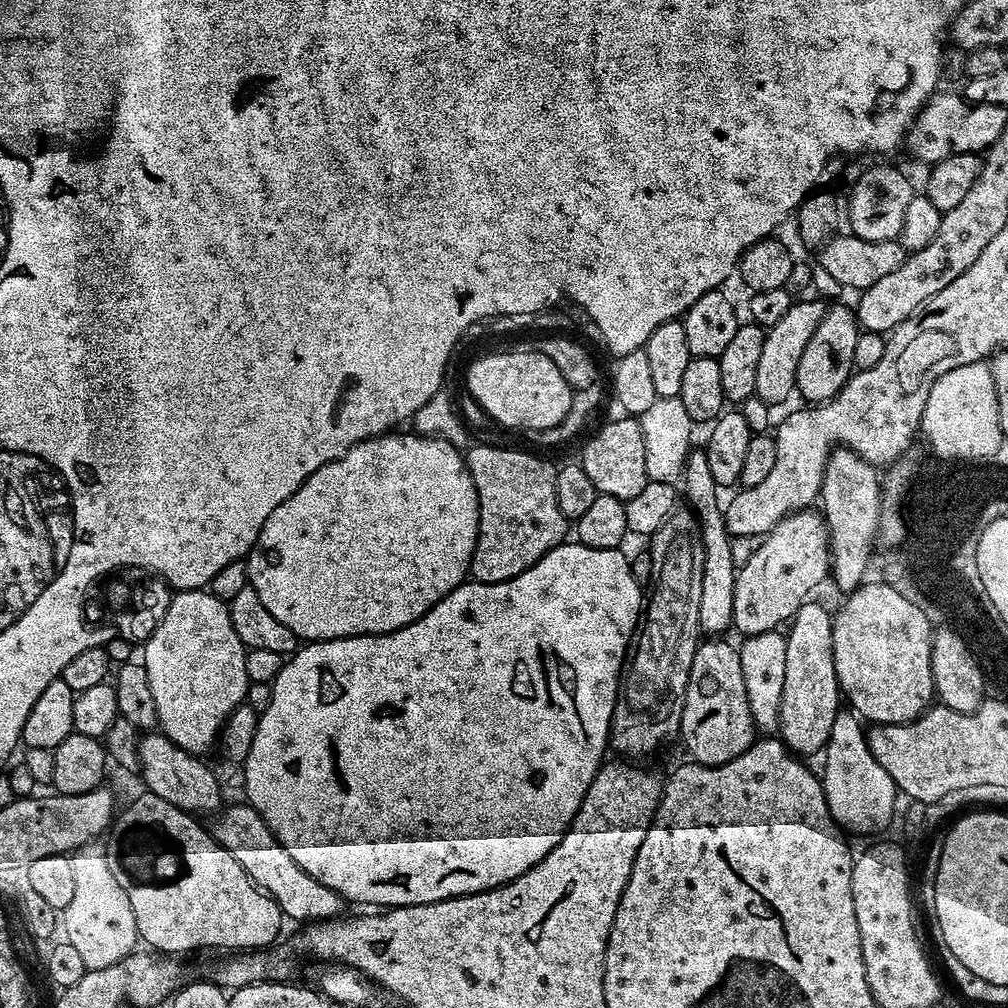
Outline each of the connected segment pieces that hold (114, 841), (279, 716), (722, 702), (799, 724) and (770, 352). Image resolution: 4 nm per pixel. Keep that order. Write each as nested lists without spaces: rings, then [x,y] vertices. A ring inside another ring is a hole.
[[[147,791],[144,796],[138,798],[137,801],[129,803],[124,813],[117,815],[113,819],[107,833],[106,839],[103,841],[102,847],[106,863],[110,866],[110,874],[114,874],[114,879],[118,881],[118,886],[122,886],[122,890],[126,890],[126,898],[130,898],[130,910],[134,910],[134,922],[136,923],[136,935],[141,941],[144,940],[149,949],[155,950],[160,954],[180,954],[176,952],[192,952],[195,948],[228,948],[224,950],[264,950],[269,946],[275,945],[276,935],[280,932],[280,920],[282,921],[282,913],[280,907],[270,899],[268,894],[261,888],[257,888],[252,880],[246,874],[246,870],[242,870],[242,866],[238,866],[238,862],[234,862],[234,858],[222,846],[218,846],[218,842],[213,838],[211,831],[207,827],[204,828],[199,824],[195,815],[182,811],[178,806],[174,806],[170,802],[166,802],[162,798],[158,798],[153,792]],[[124,848],[136,848],[132,852],[132,868],[128,868],[128,864],[124,861]]]
[[[565,542],[556,548],[551,548],[538,563],[506,582],[459,584],[453,592],[446,594],[446,598],[437,602],[425,616],[396,632],[386,632],[382,636],[343,636],[341,640],[318,640],[297,647],[296,651],[285,659],[282,670],[271,683],[270,704],[264,712],[259,713],[250,754],[244,759],[242,765],[244,792],[248,795],[245,796],[247,803],[251,804],[254,810],[258,810],[258,814],[262,814],[270,830],[276,833],[276,839],[287,848],[290,858],[294,858],[294,862],[298,862],[298,866],[302,866],[302,870],[306,870],[310,878],[322,882],[322,886],[334,890],[339,896],[344,897],[345,901],[357,900],[360,904],[376,904],[372,906],[403,906],[405,904],[429,904],[496,888],[500,884],[505,884],[526,874],[526,870],[533,868],[546,853],[554,850],[554,846],[558,846],[566,829],[572,825],[577,810],[582,806],[586,790],[605,759],[603,758],[604,748],[606,752],[610,744],[612,715],[616,705],[616,694],[620,690],[620,669],[624,667],[624,658],[628,655],[628,643],[632,640],[632,633],[635,632],[642,615],[642,592],[640,596],[642,584],[631,572],[629,557],[627,555],[624,557],[622,553],[620,548],[598,550],[579,542]]]
[[[708,638],[697,644],[694,662],[690,666],[690,678],[684,695],[679,739],[684,739],[688,752],[697,764],[725,764],[745,752],[754,743],[754,721],[746,698],[746,682],[742,678],[740,649],[734,643],[727,644],[724,638]]]
[[[807,600],[796,611],[786,628],[786,678],[782,682],[779,739],[788,751],[800,758],[809,758],[821,751],[830,738],[836,713],[842,708],[838,674],[834,670],[833,613],[815,600]]]
[[[800,298],[792,303],[790,310],[782,318],[782,322],[774,322],[764,334],[762,354],[758,361],[757,376],[754,381],[755,397],[769,406],[784,404],[796,392],[796,379],[798,378],[798,362],[806,350],[806,342],[810,342],[810,334],[822,322],[826,311],[826,304],[820,300],[806,300]]]

